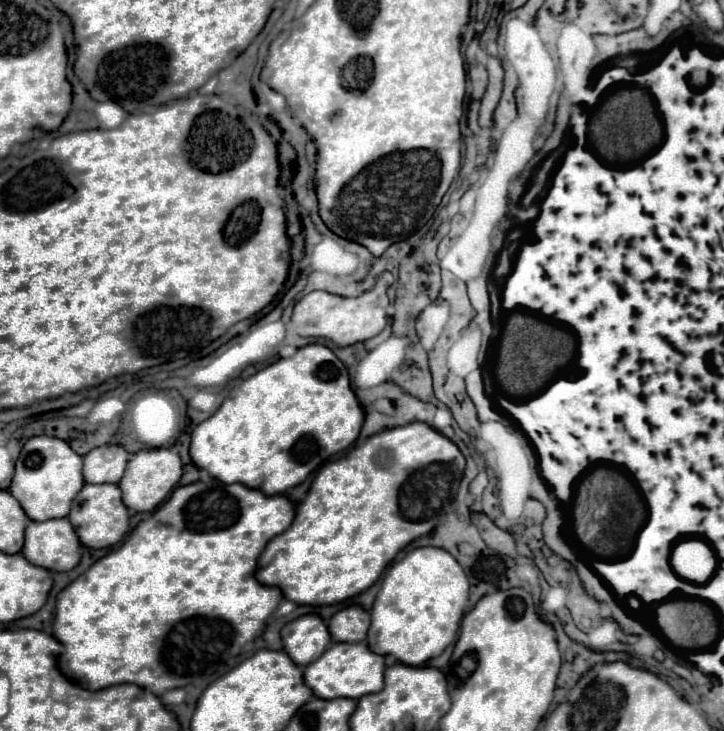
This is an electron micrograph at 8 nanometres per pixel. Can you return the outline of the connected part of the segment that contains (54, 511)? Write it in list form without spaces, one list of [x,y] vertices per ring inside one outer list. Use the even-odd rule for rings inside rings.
[[[40,435],[28,439],[28,443],[22,447],[8,491],[18,499],[32,521],[48,521],[66,517],[66,513],[70,513],[70,505],[82,485],[82,457],[64,439]]]

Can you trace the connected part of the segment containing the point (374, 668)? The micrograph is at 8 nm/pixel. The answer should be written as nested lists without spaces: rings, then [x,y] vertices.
[[[366,641],[360,643],[332,643],[318,661],[306,665],[304,681],[320,699],[336,699],[336,697],[350,697],[360,699],[366,693],[378,693],[382,689],[384,677],[384,657],[378,653],[370,653]]]

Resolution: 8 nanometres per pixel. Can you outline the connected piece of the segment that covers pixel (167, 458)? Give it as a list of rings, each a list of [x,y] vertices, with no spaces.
[[[166,447],[142,449],[142,451],[134,453],[132,459],[128,461],[128,467],[126,467],[124,477],[118,483],[118,487],[122,489],[122,501],[128,509],[154,511],[172,493],[172,489],[178,485],[180,477],[182,477],[182,461],[174,449],[166,449]]]

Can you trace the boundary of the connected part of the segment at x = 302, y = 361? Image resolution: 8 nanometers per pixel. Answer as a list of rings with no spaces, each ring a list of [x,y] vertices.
[[[314,343],[314,345],[300,347],[300,349],[296,351],[296,355],[292,355],[292,357],[288,357],[288,359],[280,359],[280,361],[268,365],[266,369],[258,371],[256,375],[248,377],[248,379],[242,381],[238,387],[234,387],[234,389],[226,395],[226,399],[224,399],[224,403],[220,405],[220,409],[218,409],[210,419],[206,419],[204,423],[200,423],[200,425],[192,431],[190,457],[192,457],[192,461],[194,461],[200,469],[208,471],[214,479],[218,479],[218,481],[222,481],[222,483],[228,483],[228,485],[230,485],[230,483],[242,483],[242,485],[246,485],[246,487],[260,489],[264,495],[280,495],[280,493],[284,493],[284,491],[288,491],[288,489],[300,485],[312,471],[316,471],[322,463],[326,463],[334,453],[340,453],[340,451],[348,449],[348,447],[358,439],[362,425],[364,425],[364,409],[362,409],[362,405],[360,405],[356,393],[354,393],[352,387],[350,387],[350,377],[348,377],[346,365],[344,365],[328,347]]]

